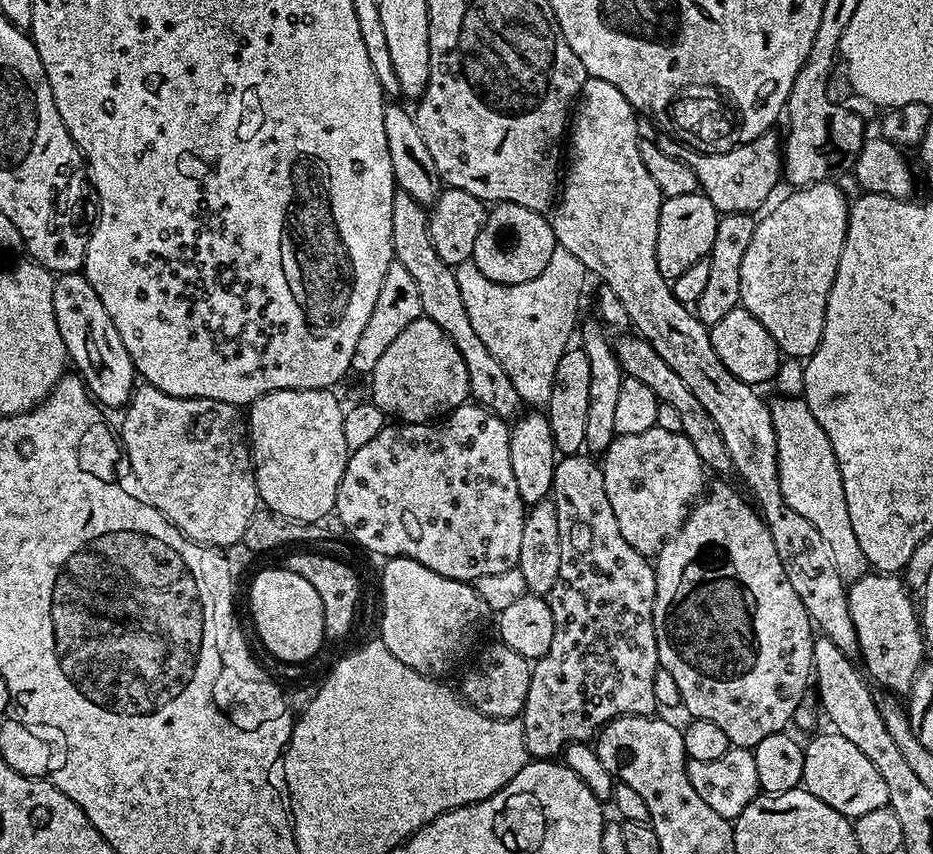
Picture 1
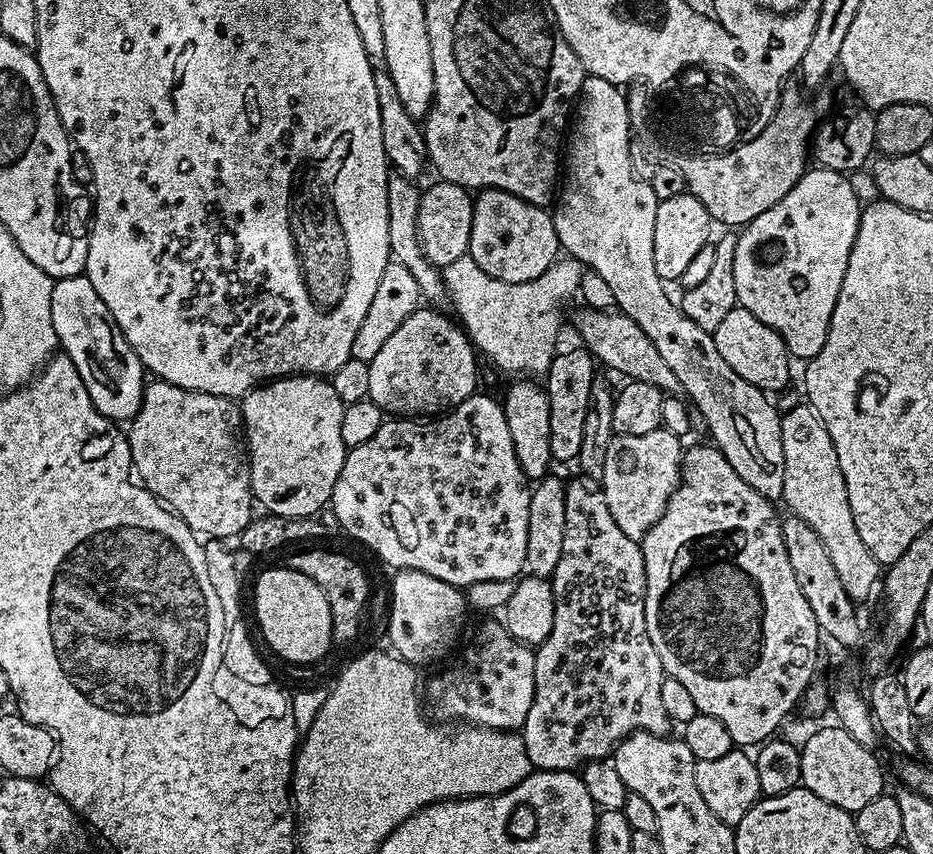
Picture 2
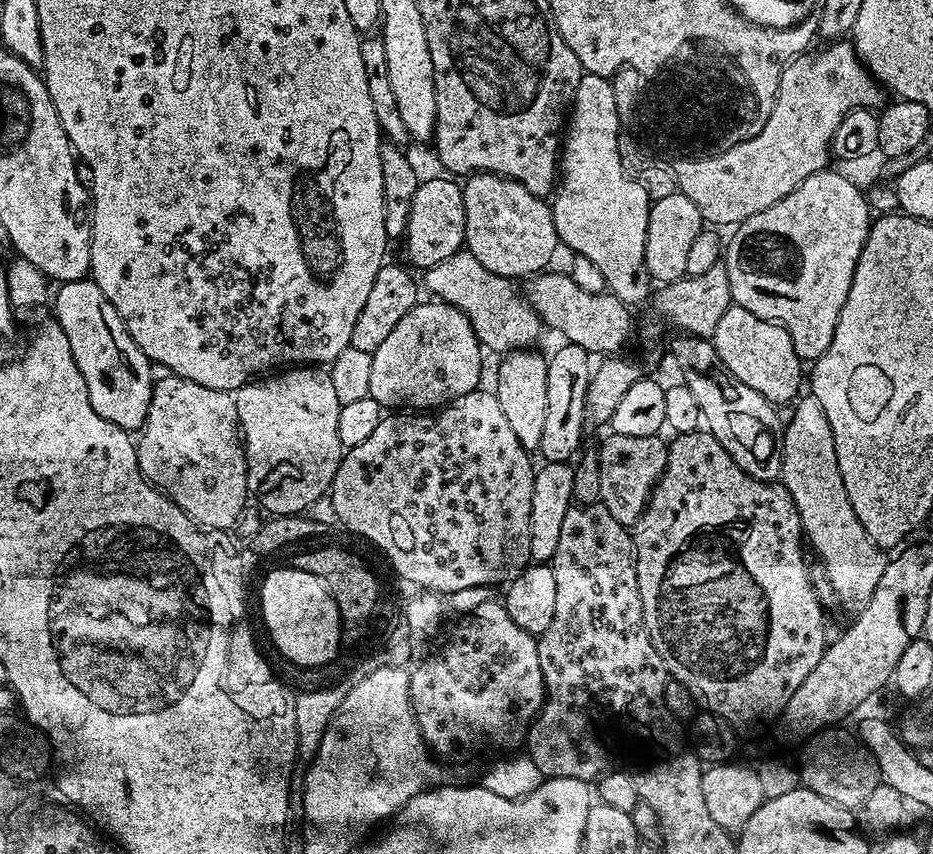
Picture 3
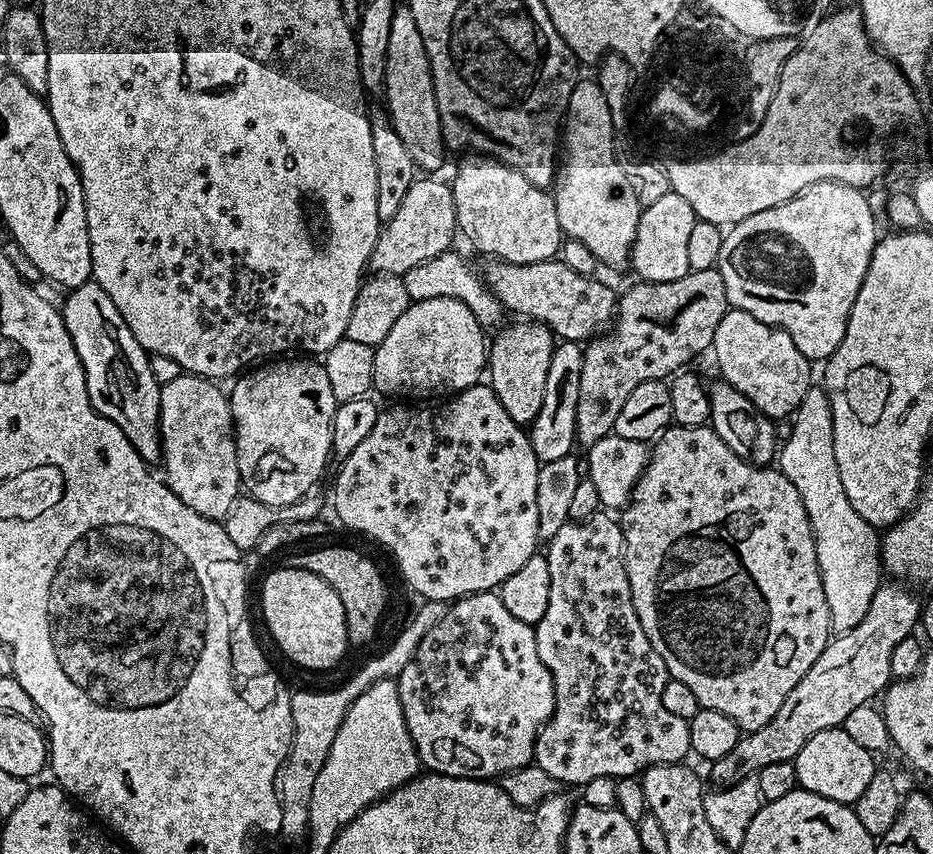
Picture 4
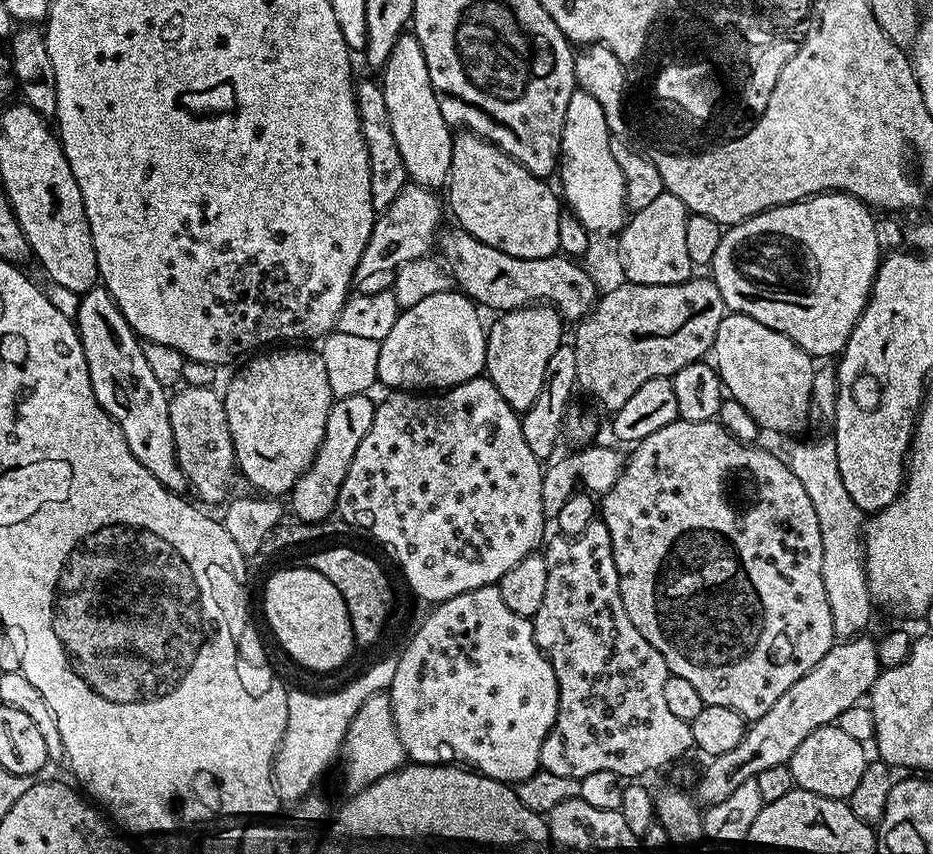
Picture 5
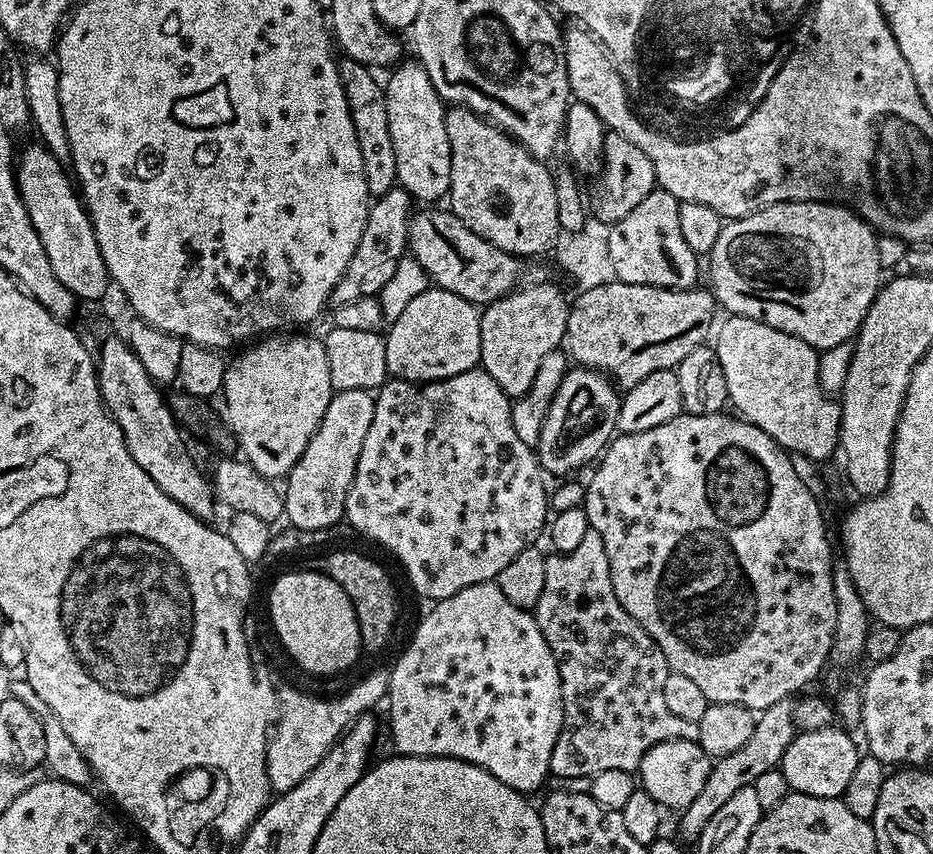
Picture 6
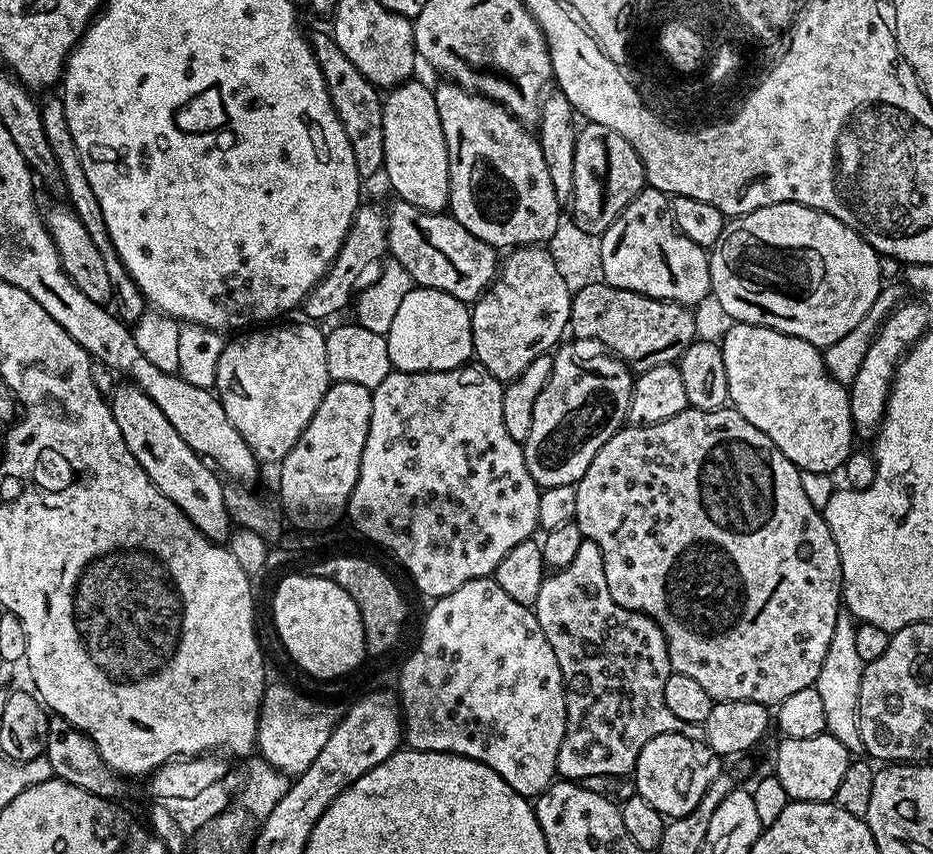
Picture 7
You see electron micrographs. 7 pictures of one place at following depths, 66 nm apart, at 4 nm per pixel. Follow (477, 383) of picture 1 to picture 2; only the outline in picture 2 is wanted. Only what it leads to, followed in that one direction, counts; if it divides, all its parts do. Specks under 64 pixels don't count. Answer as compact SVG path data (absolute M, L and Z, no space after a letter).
M393 171L388 177L386 186L386 206L390 214L390 257L398 266L404 267L407 272L418 282L420 299L425 305L436 310L449 307L448 291L444 285L441 269L435 268L422 254L422 246L418 238L418 206L420 205L421 185L413 177L404 176L401 172Z

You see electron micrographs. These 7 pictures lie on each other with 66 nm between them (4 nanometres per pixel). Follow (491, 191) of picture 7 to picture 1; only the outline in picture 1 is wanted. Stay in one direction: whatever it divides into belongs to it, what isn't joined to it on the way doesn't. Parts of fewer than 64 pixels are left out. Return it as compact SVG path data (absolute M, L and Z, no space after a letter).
M514 202L492 204L487 214L486 222L474 242L472 261L478 270L486 274L490 282L499 284L517 284L538 278L542 270L546 270L550 254L554 254L558 246L551 219L543 212L526 210L526 206L518 206Z

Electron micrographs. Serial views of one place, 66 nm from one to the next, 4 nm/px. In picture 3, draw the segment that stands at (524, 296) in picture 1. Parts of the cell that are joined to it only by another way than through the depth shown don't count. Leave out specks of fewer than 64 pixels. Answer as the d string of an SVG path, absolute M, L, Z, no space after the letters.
M467 250L450 254L450 258L438 262L438 266L423 269L422 284L436 295L433 297L437 301L454 306L466 314L474 334L487 351L489 348L492 352L507 354L518 348L535 345L535 340L540 336L540 315L517 289L517 293L512 289L513 281L486 270L486 266L482 266L482 262L478 262L478 258L474 258L474 254Z

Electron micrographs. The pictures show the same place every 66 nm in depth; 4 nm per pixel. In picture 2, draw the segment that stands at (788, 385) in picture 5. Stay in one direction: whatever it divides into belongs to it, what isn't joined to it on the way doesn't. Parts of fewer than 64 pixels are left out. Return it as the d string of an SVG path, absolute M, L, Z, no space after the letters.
M739 306L730 310L730 314L722 318L718 330L712 333L712 337L718 346L718 354L726 358L730 370L738 374L738 378L746 378L746 382L750 382L756 388L763 388L768 394L780 392L787 386L788 379L792 376L792 368L788 365L788 347L773 328L766 326L766 322L762 322L754 314L750 314L750 310Z

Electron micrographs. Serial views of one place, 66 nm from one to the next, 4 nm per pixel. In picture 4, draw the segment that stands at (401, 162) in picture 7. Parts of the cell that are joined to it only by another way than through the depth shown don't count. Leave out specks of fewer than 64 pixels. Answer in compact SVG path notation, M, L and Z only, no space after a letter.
M406 6L397 7L390 24L390 46L386 46L386 86L383 99L388 100L386 111L392 117L394 130L398 130L398 138L406 142L406 150L410 150L410 158L414 158L417 169L432 174L435 168L444 164L444 131L440 125L440 111L436 101L436 91L432 81L432 67L422 42L422 34L418 34L418 22L414 22L414 14Z

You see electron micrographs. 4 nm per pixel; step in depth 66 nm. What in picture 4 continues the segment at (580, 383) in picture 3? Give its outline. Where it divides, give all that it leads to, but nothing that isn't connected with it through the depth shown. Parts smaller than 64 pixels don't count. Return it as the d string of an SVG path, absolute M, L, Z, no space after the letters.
M575 340L557 343L550 358L550 374L546 374L546 395L542 410L527 429L528 441L541 464L573 455L576 444L576 415L578 414L578 382L582 382L583 347Z

